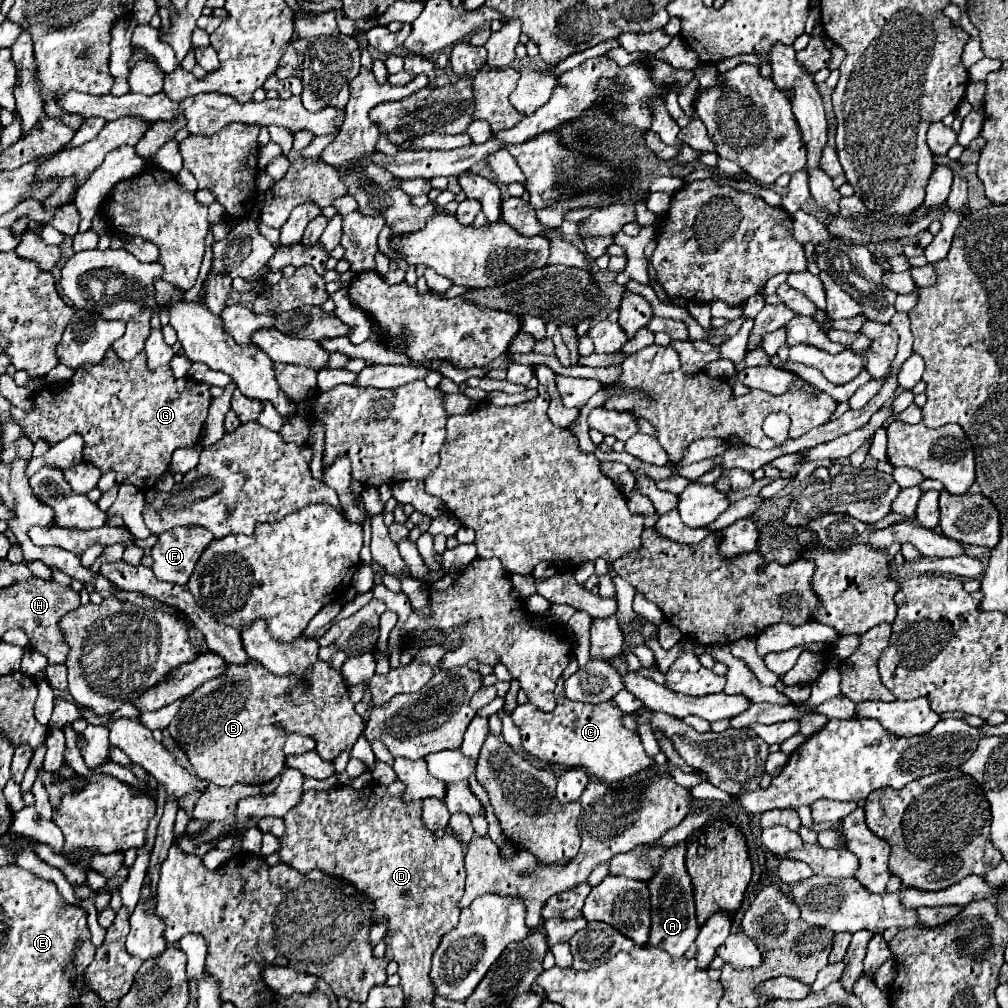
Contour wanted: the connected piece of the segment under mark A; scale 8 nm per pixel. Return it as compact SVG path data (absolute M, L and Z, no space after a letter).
M678 843L674 847L668 847L666 855L662 857L660 871L648 883L650 905L652 905L652 933L650 933L648 945L664 949L672 957L682 957L700 933L700 925L696 921L696 911L694 911L692 881L688 877L686 867L684 867L684 859L686 859L686 843Z

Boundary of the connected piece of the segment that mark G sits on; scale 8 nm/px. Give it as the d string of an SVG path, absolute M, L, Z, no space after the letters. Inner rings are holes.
M108 349L96 367L85 364L75 371L70 381L48 383L44 389L40 389L32 399L32 411L20 411L20 407L12 407L12 419L20 423L24 435L32 443L36 443L36 439L44 439L50 447L54 447L72 433L82 435L82 455L86 463L96 465L100 473L112 469L116 471L120 483L128 483L140 491L146 491L152 489L168 471L172 453L178 447L194 447L198 443L210 403L212 395L208 383L198 383L192 377L176 379L170 365L148 369L144 351L140 351L132 361L122 361L112 349Z

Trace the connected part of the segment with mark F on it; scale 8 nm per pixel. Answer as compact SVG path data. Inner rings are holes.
M176 527L170 533L162 533L152 547L154 575L160 581L186 585L204 547L214 541L204 527Z

